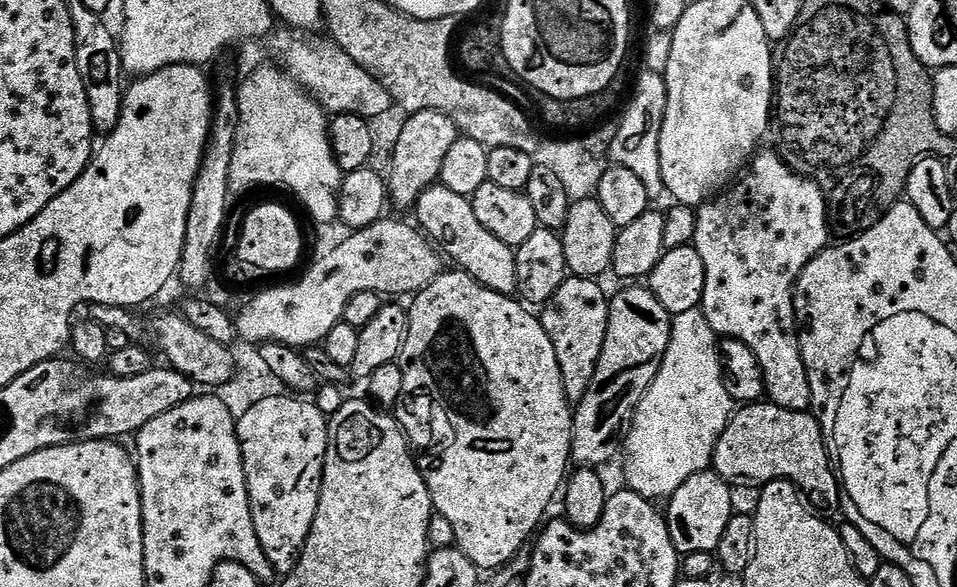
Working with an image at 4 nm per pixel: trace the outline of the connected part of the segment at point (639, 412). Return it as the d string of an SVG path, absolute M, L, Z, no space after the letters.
M700 308L686 310L672 321L672 337L662 366L638 402L627 429L622 444L625 485L653 502L667 501L682 482L712 468L716 443L733 415L734 402L726 394L718 337Z

